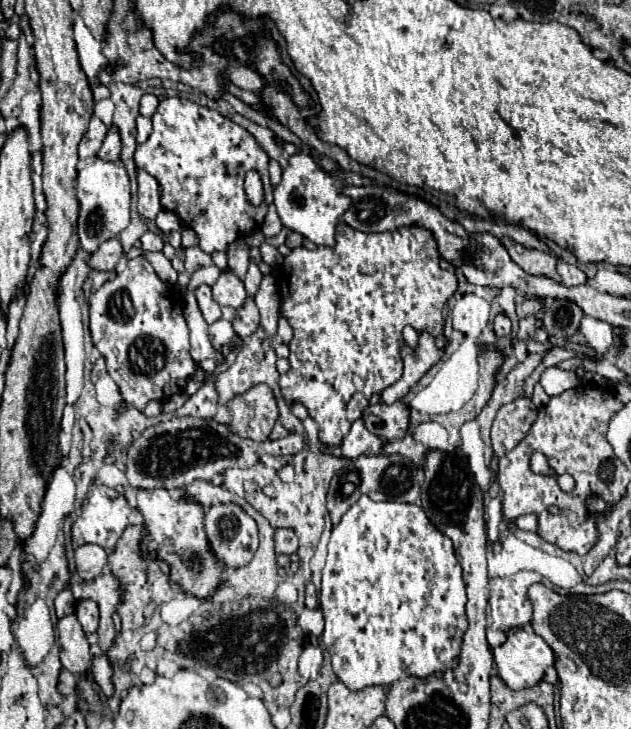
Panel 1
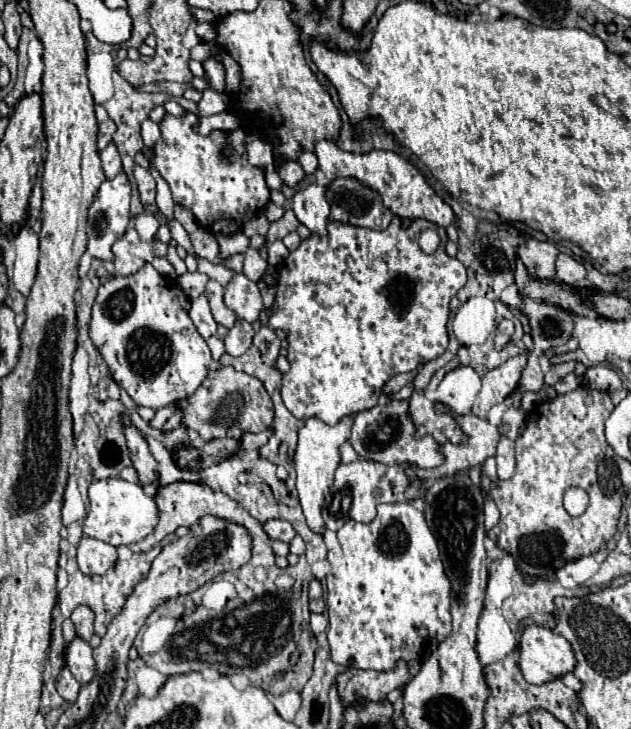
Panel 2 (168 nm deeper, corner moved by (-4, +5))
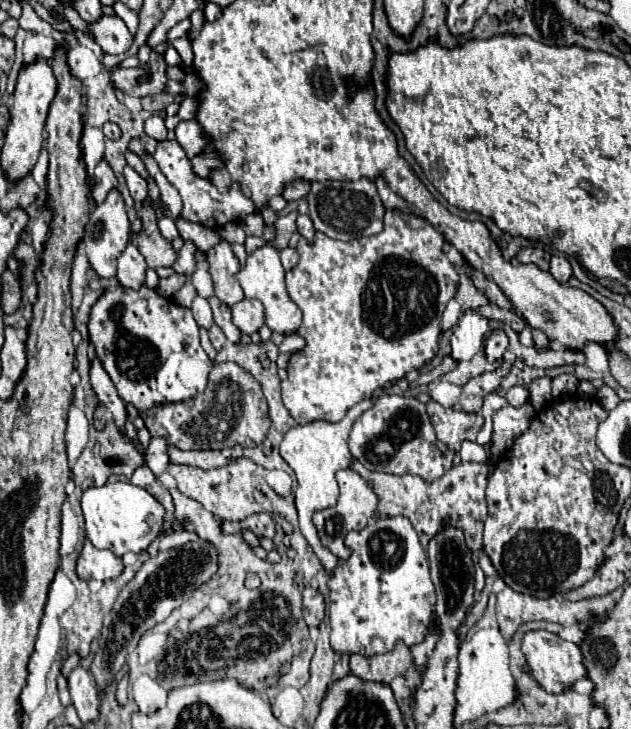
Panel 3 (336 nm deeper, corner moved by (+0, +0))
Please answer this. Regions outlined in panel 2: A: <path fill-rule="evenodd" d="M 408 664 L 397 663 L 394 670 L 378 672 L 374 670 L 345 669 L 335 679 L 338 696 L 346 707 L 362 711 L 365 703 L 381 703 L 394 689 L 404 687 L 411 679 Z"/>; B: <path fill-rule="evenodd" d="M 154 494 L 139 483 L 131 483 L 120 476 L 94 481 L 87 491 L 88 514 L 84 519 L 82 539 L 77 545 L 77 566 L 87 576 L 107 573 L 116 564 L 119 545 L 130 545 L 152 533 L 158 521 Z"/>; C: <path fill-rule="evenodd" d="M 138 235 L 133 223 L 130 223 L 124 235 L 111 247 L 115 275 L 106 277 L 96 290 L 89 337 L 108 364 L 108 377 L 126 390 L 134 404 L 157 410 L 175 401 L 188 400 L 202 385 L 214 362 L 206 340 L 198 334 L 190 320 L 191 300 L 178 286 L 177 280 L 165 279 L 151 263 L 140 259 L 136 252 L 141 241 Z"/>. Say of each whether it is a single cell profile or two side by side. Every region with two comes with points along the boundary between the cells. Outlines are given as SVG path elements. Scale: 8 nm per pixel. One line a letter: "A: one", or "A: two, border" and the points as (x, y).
A: one
B: two, border (84, 536), (99, 538), (116, 548)
C: two, border (145, 264), (130, 274), (115, 274)

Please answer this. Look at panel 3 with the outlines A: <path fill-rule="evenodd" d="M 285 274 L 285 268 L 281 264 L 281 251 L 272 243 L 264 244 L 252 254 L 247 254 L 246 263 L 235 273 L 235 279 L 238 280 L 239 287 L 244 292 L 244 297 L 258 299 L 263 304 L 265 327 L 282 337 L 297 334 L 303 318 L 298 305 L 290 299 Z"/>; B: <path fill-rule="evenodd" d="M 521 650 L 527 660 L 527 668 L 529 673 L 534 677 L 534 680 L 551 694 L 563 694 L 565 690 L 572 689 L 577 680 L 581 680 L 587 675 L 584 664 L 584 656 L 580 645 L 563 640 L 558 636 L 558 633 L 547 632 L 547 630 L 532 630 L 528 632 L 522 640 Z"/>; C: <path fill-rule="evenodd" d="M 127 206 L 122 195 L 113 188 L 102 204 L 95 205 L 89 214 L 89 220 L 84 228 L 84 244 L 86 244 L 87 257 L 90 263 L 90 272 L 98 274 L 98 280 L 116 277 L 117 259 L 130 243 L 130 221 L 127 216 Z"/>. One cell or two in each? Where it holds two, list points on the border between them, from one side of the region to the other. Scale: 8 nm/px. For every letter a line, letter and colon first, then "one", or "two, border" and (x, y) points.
A: one
B: one
C: one

